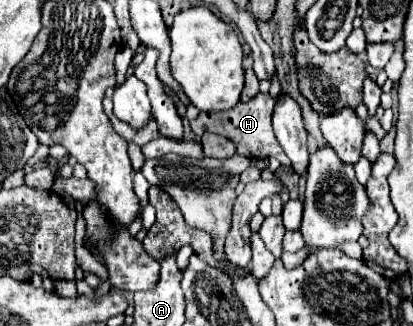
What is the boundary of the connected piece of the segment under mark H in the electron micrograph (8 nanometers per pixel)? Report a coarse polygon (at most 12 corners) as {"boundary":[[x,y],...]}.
{"boundary":[[274,98],[200,112],[196,136],[222,134],[238,154],[290,168],[270,124]]}

